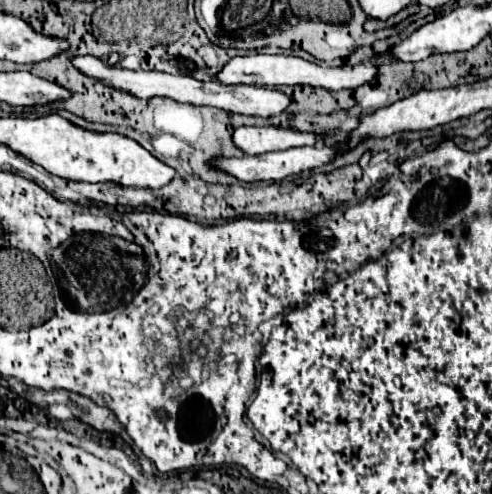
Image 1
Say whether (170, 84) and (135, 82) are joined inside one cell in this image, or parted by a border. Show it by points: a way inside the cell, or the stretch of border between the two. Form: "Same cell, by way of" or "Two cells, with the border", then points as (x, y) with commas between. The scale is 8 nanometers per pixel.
Same cell, by way of (153, 82)

